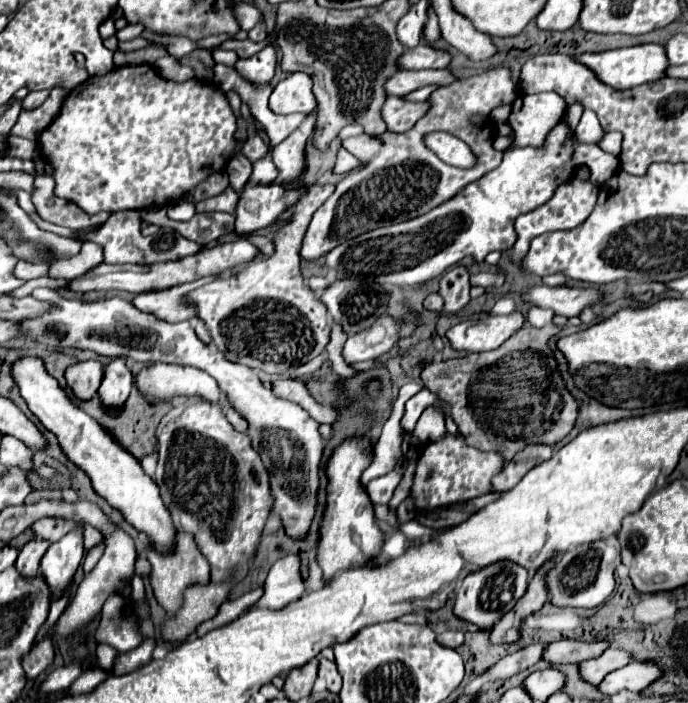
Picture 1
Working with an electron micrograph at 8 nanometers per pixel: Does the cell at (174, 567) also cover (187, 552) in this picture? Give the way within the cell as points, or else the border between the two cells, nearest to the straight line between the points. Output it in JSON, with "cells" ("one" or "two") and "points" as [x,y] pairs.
{"cells":"one","points":[[178,558]]}

